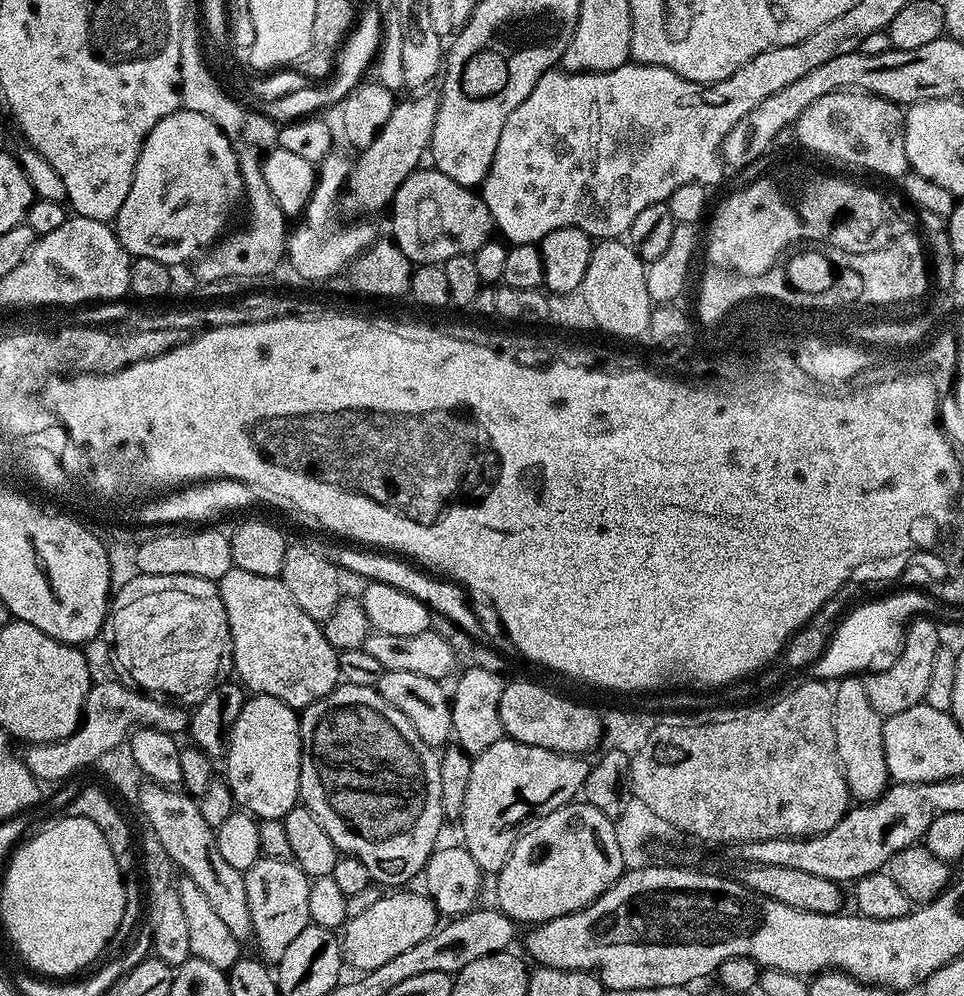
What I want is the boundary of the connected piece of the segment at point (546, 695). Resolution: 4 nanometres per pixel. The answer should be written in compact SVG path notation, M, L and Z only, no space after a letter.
M511 680L505 683L500 699L500 717L505 737L530 746L542 746L555 752L588 754L591 748L601 747L603 722L601 713L567 700L532 680Z

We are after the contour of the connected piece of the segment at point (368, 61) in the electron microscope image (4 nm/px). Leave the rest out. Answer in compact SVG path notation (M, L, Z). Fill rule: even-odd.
M368 6L359 13L356 20L356 29L353 29L350 37L346 39L337 53L337 59L334 66L332 78L334 82L328 83L324 88L315 88L315 86L308 87L304 90L299 90L283 98L277 100L270 100L261 103L260 109L263 114L274 124L291 123L293 120L299 120L333 104L335 102L343 101L356 86L361 83L364 70L371 67L382 40L382 12L374 6Z

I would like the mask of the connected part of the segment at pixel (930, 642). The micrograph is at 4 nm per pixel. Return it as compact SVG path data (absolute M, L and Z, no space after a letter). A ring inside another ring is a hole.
M932 618L912 620L893 665L881 672L869 672L863 677L866 698L870 698L870 706L874 706L874 710L878 710L881 716L887 718L894 714L902 714L902 710L910 710L910 706L924 703L926 690L930 687L930 673L934 670L934 657L942 647L936 624L937 621Z

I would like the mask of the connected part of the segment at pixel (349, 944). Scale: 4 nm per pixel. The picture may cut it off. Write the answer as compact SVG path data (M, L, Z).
M388 890L374 902L374 906L366 906L362 914L351 917L342 929L342 960L345 965L357 968L357 973L363 974L378 970L385 962L390 962L390 958L395 958L397 954L403 954L405 950L410 950L410 946L418 946L418 942L426 939L430 933L435 932L438 927L438 913L434 902L423 891L404 892L408 890Z

